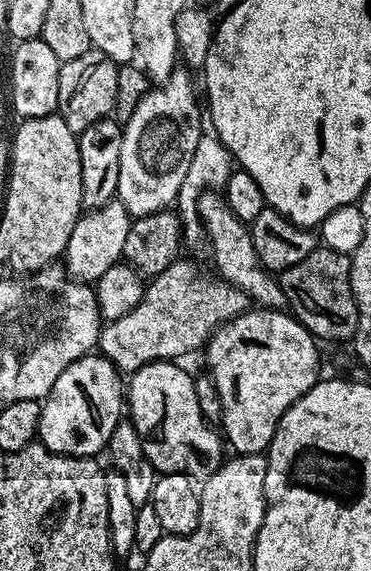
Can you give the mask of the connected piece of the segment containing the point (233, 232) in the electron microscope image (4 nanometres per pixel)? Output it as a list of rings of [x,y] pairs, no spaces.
[[[220,192],[204,193],[199,199],[199,215],[205,225],[208,248],[213,248],[213,261],[218,269],[216,272],[226,281],[239,287],[248,294],[250,300],[258,306],[269,309],[284,310],[287,307],[286,293],[272,272],[262,264],[255,251],[252,228],[241,221],[235,211],[225,202]]]

